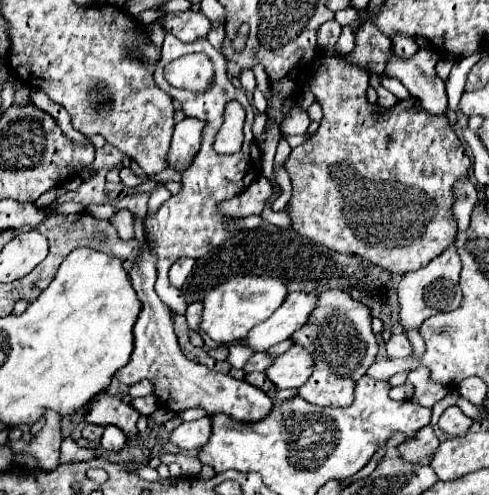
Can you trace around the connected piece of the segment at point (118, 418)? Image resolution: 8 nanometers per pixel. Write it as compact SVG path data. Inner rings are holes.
M103 391L93 401L85 415L85 423L95 425L117 425L125 431L125 435L137 435L137 423L139 411L131 407L129 403L123 403L119 397Z

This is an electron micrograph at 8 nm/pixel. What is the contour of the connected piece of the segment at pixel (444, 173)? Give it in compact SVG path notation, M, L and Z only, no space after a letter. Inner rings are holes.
M327 57L327 59L321 59L315 69L311 71L309 79L307 79L307 89L311 93L315 93L317 101L321 103L323 107L323 119L321 119L321 125L317 129L315 135L311 135L303 145L295 147L285 163L285 169L289 173L289 179L291 179L291 185L293 185L293 195L291 195L291 201L289 201L289 215L291 215L291 225L297 233L301 233L303 237L309 237L311 241L315 243L321 243L325 247L331 247L339 253L353 253L353 255L359 255L359 257L365 257L369 259L373 265L379 265L391 273L401 273L405 275L407 271L417 271L421 267L425 267L431 259L439 257L453 241L455 241L455 235L457 235L457 225L451 217L451 203L453 203L453 195L451 195L451 187L457 179L465 177L469 173L469 167L471 167L471 161L465 153L465 147L463 143L457 139L451 123L447 121L447 117L443 115L431 115L429 111L423 111L421 103L419 101L411 101L407 103L405 107L379 107L377 103L371 105L365 97L365 71L359 71L359 67L351 67L351 63L345 63L345 59L339 59L339 57Z

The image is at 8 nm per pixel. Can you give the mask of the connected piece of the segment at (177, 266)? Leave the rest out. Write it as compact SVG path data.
M179 259L179 261L175 261L175 263L171 265L171 269L169 269L169 281L171 281L173 287L177 287L177 289L183 287L187 275L189 275L191 269L193 269L193 263L195 263L193 259Z

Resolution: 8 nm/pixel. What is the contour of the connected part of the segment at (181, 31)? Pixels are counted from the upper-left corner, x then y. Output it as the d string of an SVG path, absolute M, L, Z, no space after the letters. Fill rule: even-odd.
M185 11L185 13L167 13L165 29L171 31L177 39L185 43L193 43L197 39L205 39L211 31L211 21L199 11Z

